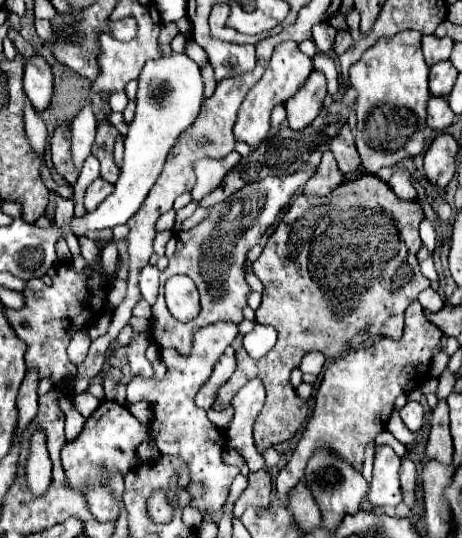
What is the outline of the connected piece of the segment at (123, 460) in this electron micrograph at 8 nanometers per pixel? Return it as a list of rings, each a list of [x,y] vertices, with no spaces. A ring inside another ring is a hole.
[[[106,400],[86,420],[82,434],[74,442],[68,442],[62,448],[62,466],[66,470],[66,478],[68,478],[70,486],[86,490],[88,506],[90,506],[90,512],[94,514],[94,518],[98,518],[98,520],[116,520],[118,518],[120,506],[112,500],[112,496],[106,488],[106,480],[112,470],[120,470],[122,474],[126,474],[132,468],[132,458],[136,454],[136,448],[144,440],[148,440],[148,426],[142,426],[128,412],[128,408],[120,406],[118,402]],[[100,464],[106,466],[104,474],[96,472],[96,466],[100,466]]]

